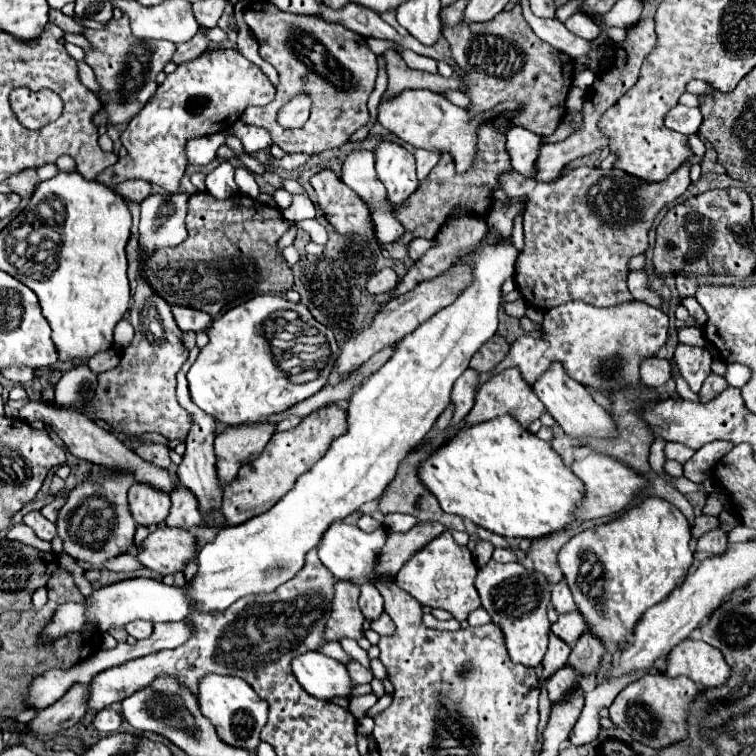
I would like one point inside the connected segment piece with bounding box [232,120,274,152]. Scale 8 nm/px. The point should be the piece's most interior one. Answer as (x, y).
(252, 138)

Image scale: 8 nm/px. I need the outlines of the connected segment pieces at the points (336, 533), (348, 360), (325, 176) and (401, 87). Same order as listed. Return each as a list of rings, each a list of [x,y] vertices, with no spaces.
[[[378,520],[378,522],[380,522],[380,528],[370,532],[370,534],[366,534],[360,528],[356,528],[352,524],[346,524],[346,522],[334,522],[326,530],[326,534],[322,536],[320,546],[318,546],[318,556],[320,556],[322,564],[334,574],[336,580],[348,580],[356,586],[378,584],[380,580],[394,582],[394,576],[376,572],[376,562],[378,562],[382,546],[386,544],[386,536],[388,536],[388,532],[384,528],[384,522],[382,520]]]
[[[454,264],[450,266],[444,274],[426,280],[422,284],[418,284],[414,290],[410,290],[408,294],[396,296],[394,300],[390,300],[376,316],[374,322],[370,324],[368,330],[360,332],[356,338],[348,340],[342,350],[340,350],[340,358],[338,358],[338,372],[342,376],[354,372],[358,366],[362,366],[370,356],[374,356],[376,352],[380,352],[382,348],[398,342],[402,336],[408,336],[410,332],[414,332],[414,328],[418,328],[418,324],[422,324],[422,320],[430,318],[434,312],[438,312],[438,308],[444,308],[446,304],[450,304],[450,300],[454,300],[454,296],[458,296],[458,292],[462,292],[462,288],[466,288],[466,284],[470,284],[470,268],[466,268],[466,264]]]
[[[324,168],[322,172],[318,172],[312,178],[312,186],[316,190],[318,204],[324,216],[336,228],[336,232],[348,236],[374,236],[366,204],[356,196],[354,190],[350,190],[342,180],[338,180],[332,170]]]
[[[386,50],[384,60],[386,60],[386,72],[388,72],[388,88],[382,94],[382,100],[398,96],[398,92],[416,90],[416,88],[428,88],[434,92],[444,92],[444,90],[466,92],[466,86],[456,76],[442,78],[438,74],[412,70],[406,66],[406,62],[400,58],[400,54],[396,54],[394,50]]]

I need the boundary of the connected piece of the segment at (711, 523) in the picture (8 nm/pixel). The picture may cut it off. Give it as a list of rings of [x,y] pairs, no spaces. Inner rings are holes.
[[[698,516],[696,518],[696,524],[694,524],[694,530],[698,530],[698,532],[710,532],[710,530],[714,530],[718,526],[718,518],[716,516]]]

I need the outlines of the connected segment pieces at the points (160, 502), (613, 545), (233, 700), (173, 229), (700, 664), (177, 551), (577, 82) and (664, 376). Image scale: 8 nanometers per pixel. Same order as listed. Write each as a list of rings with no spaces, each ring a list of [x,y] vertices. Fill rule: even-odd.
[[[134,482],[128,492],[130,512],[138,526],[156,526],[166,520],[170,510],[170,496],[146,484]]]
[[[646,498],[638,508],[628,510],[618,520],[602,524],[592,530],[584,530],[574,536],[558,554],[558,566],[568,588],[574,594],[578,612],[586,620],[586,630],[592,632],[602,642],[612,640],[616,646],[626,644],[626,638],[634,634],[636,622],[642,614],[666,600],[678,582],[688,574],[694,564],[694,552],[690,548],[692,534],[690,524],[684,514],[666,500]],[[592,552],[602,564],[604,578],[604,598],[600,602],[590,600],[576,584],[578,564],[582,564],[580,554]]]
[[[204,676],[200,680],[200,712],[214,724],[218,736],[236,748],[256,750],[260,744],[260,730],[268,718],[268,704],[240,678],[234,676]]]
[[[188,194],[148,196],[142,206],[140,218],[140,248],[152,252],[162,246],[178,246],[186,240],[188,232],[184,218],[188,212]]]
[[[682,640],[670,652],[666,676],[688,676],[700,688],[718,688],[728,682],[730,666],[718,648],[704,640]]]
[[[156,528],[136,550],[136,558],[150,570],[166,576],[182,572],[196,556],[198,540],[182,528]]]
[[[585,68],[574,78],[573,85],[587,91],[596,79],[596,75],[594,75],[589,69]]]
[[[650,358],[644,360],[640,366],[640,376],[644,384],[666,384],[670,380],[670,362],[660,360],[660,358]]]

